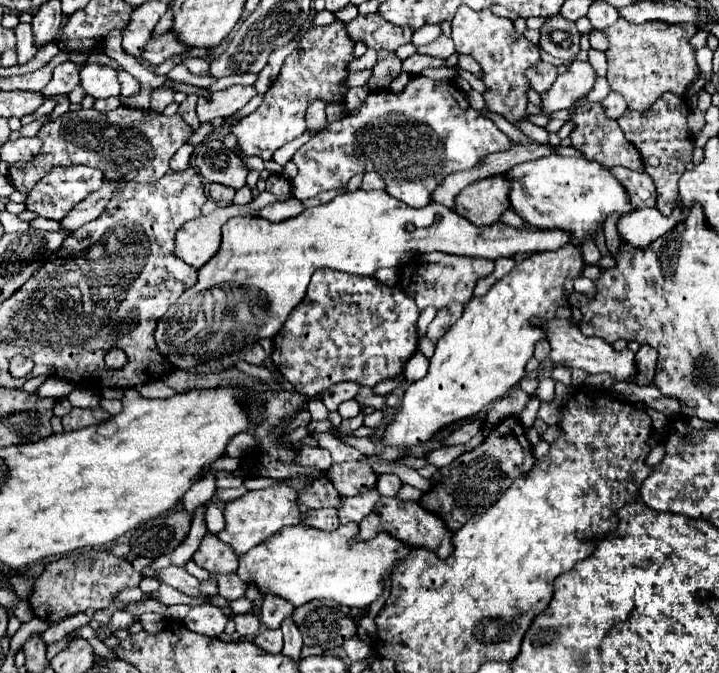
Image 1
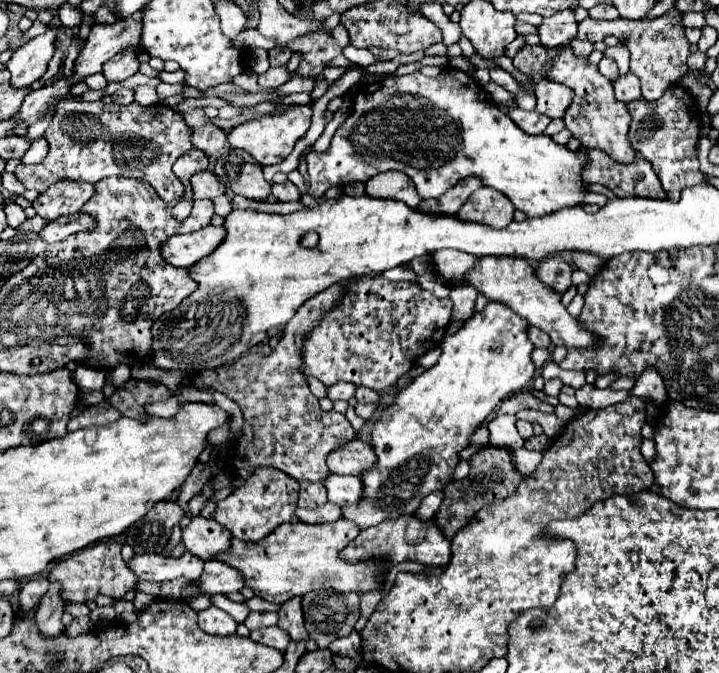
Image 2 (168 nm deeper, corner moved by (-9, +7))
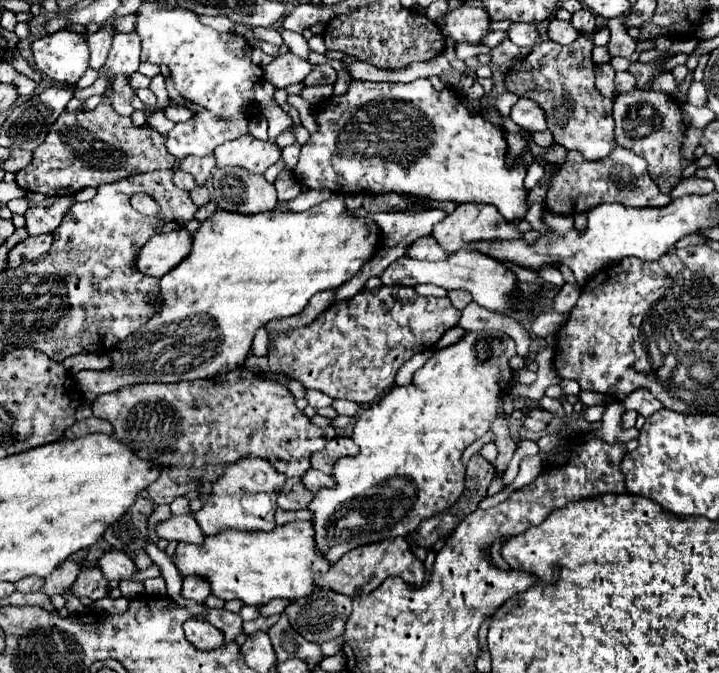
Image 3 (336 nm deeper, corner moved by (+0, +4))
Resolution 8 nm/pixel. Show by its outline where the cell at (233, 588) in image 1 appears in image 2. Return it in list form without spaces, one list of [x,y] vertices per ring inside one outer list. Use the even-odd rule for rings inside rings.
[[[205,561],[203,573],[199,577],[199,589],[205,595],[213,595],[213,593],[231,593],[231,591],[239,591],[243,587],[243,577],[241,573],[237,573],[237,569],[229,567],[227,563],[221,561]]]

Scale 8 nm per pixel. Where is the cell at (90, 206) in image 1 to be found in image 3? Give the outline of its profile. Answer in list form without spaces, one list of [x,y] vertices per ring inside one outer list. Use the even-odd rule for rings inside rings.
[[[40,234],[40,236],[28,236],[26,240],[18,242],[10,254],[8,254],[8,266],[16,268],[22,262],[32,262],[36,258],[40,258],[42,254],[46,254],[52,246],[52,234]]]

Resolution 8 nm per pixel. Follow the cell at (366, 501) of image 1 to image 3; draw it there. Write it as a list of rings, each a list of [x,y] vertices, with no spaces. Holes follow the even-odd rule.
[[[314,468],[308,470],[308,476],[304,476],[302,482],[304,482],[304,486],[312,492],[312,496],[318,496],[320,490],[324,490],[324,488],[332,488],[332,486],[336,484],[332,476],[328,476],[328,474],[320,472],[320,470],[314,470]]]

